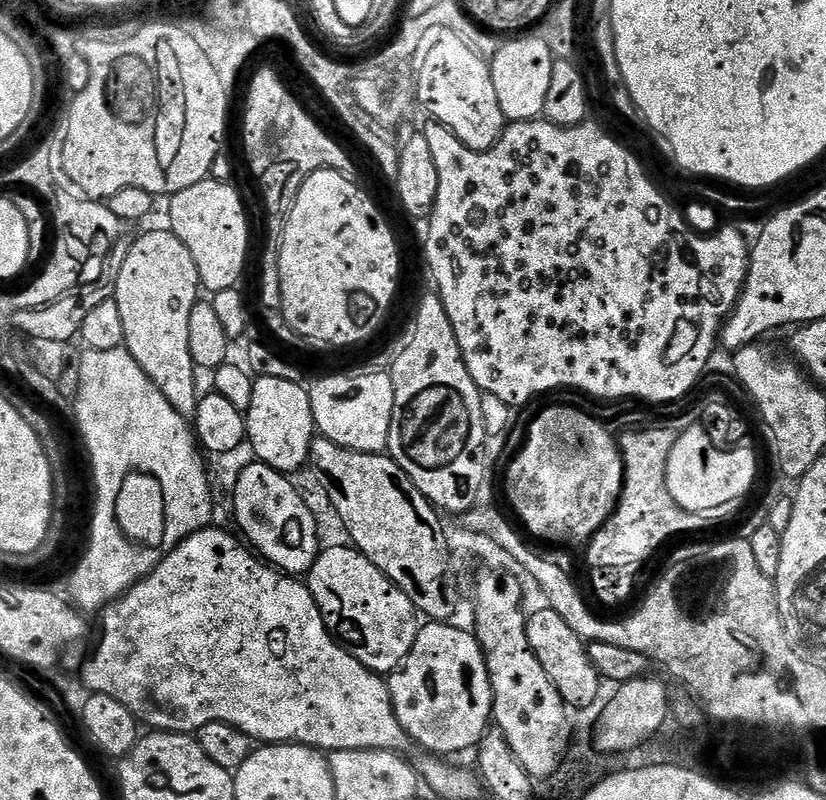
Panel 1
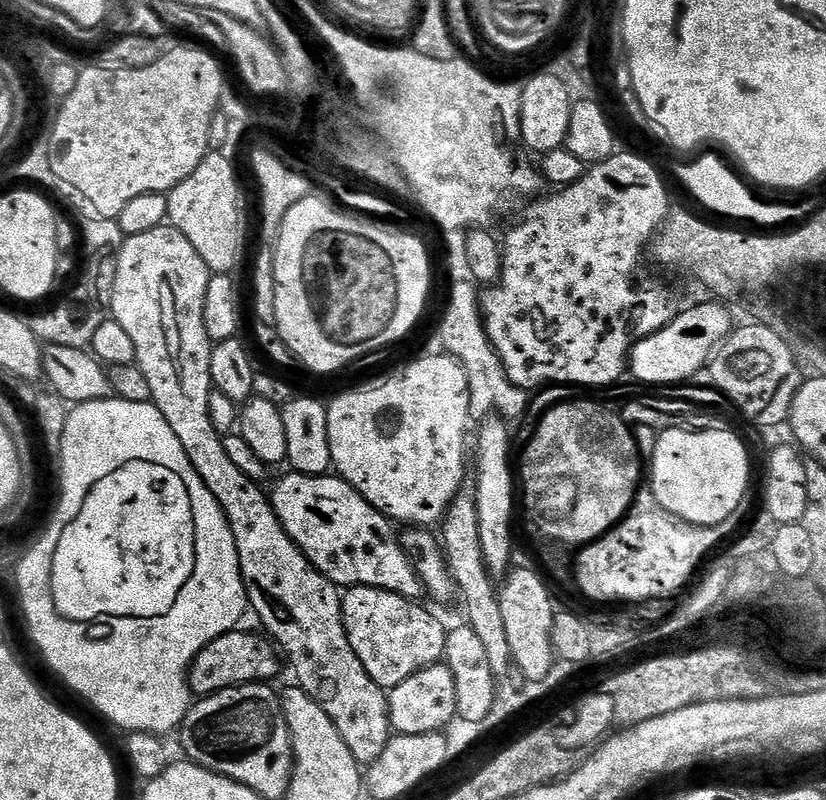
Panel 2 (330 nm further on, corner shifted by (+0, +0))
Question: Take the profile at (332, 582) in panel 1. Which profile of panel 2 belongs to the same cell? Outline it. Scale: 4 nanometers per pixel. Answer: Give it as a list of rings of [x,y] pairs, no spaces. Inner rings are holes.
[[[349,588],[342,596],[342,618],[354,654],[382,689],[397,688],[410,674],[444,660],[447,631],[439,615],[431,616],[416,600],[377,588]]]

